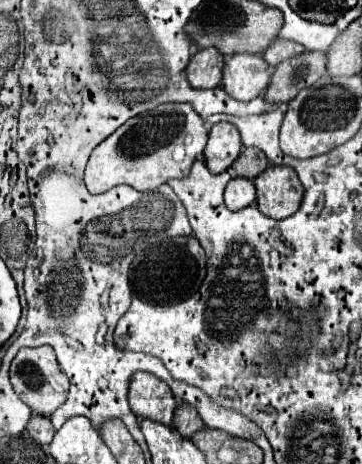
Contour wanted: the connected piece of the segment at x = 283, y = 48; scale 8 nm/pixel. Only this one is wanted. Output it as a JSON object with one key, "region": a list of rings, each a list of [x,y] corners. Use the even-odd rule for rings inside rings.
{"region":[[[275,39],[263,53],[263,59],[271,65],[271,67],[277,67],[281,61],[285,59],[291,59],[295,55],[301,55],[305,51],[305,47],[301,47],[299,43],[293,43],[293,41],[285,41],[285,39]]]}

